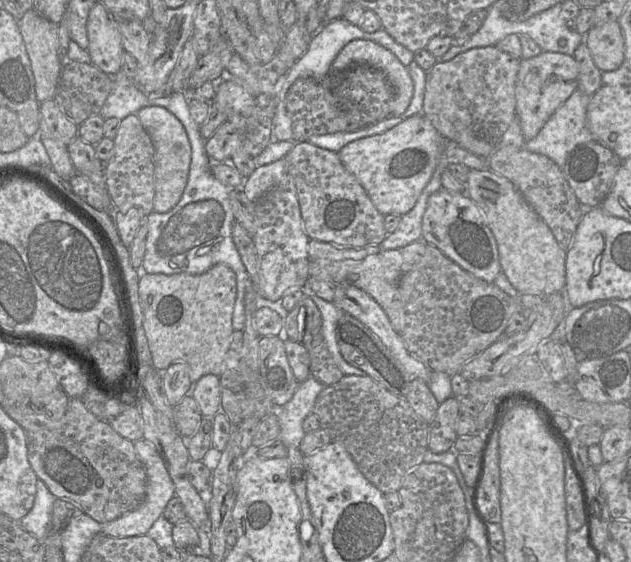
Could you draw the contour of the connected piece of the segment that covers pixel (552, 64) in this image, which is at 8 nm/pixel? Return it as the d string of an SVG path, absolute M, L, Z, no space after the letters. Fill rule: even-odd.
M542 52L530 59L521 59L515 95L516 114L523 136L531 140L537 136L553 113L578 88L579 66L573 56Z

